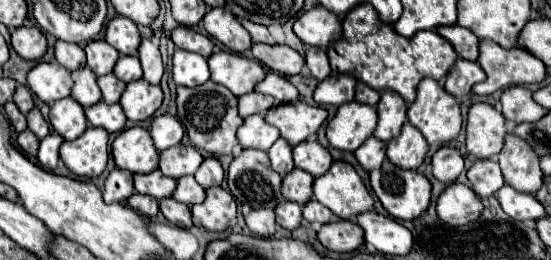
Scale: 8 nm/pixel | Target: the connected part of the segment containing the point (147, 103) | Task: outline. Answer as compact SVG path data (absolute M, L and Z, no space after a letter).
M146 80L130 82L120 98L120 106L124 108L124 114L128 120L140 122L150 118L162 104L164 92L160 86L148 84Z

